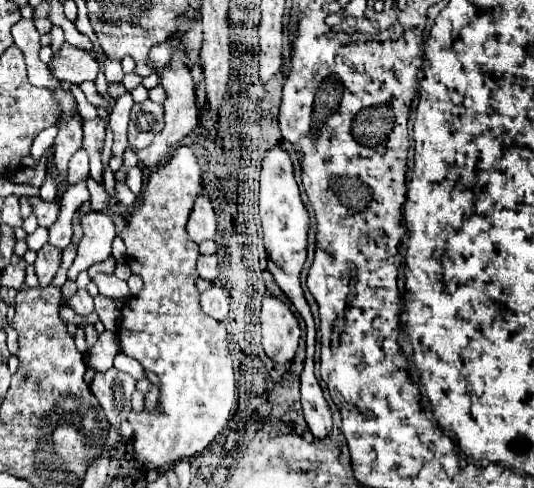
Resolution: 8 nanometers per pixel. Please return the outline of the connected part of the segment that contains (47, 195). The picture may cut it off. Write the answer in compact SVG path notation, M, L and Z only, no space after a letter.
M50 173L46 175L46 179L40 187L40 197L44 201L54 201L54 197L56 197L56 181L54 181L54 177L50 177Z

